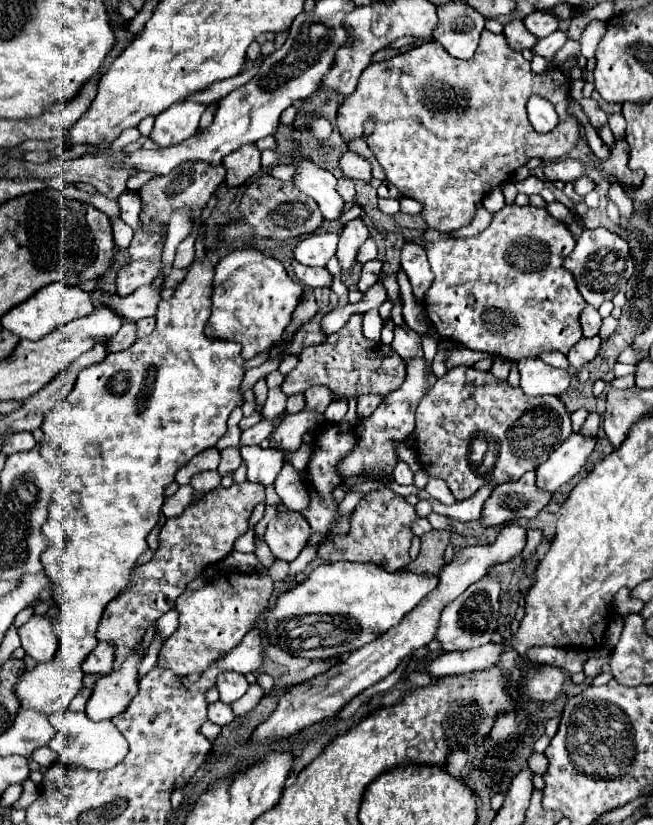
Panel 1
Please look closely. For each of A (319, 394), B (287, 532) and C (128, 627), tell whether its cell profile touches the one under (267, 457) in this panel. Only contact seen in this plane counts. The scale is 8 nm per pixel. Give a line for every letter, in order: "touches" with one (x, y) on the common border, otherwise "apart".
A: apart
B: apart
C: touches (256, 482)

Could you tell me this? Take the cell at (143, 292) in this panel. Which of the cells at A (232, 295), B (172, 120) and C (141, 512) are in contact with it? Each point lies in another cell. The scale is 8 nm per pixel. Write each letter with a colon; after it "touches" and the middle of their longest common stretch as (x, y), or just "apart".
A: apart
B: apart
C: touches (156, 307)

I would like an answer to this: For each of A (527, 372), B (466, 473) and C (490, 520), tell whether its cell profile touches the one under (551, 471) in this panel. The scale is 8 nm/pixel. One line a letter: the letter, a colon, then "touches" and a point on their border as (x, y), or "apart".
A: apart
B: touches (553, 451)
C: touches (538, 487)

